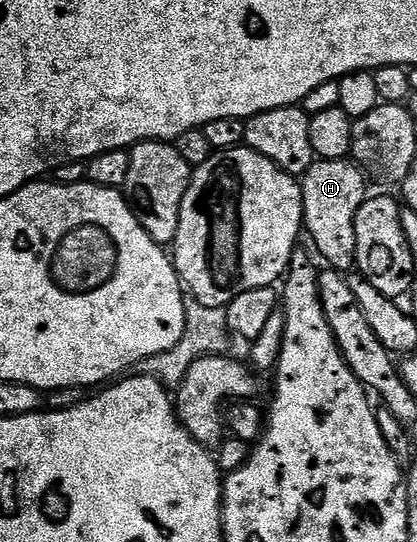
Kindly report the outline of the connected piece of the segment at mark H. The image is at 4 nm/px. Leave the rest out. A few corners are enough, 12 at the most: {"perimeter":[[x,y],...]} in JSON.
{"perimeter":[[349,159],[301,177],[302,222],[331,269],[355,267],[367,177]]}

